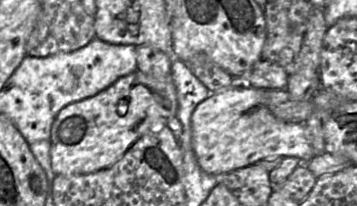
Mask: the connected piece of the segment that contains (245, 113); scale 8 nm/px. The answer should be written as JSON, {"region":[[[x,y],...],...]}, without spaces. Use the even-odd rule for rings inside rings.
{"region":[[[236,82],[229,88],[211,93],[203,102],[197,105],[191,116],[192,147],[197,162],[203,171],[223,175],[225,173],[253,165],[270,156],[296,157],[302,163],[307,163],[314,157],[313,148],[309,142],[304,124],[285,122],[273,115],[262,103],[262,91]]]}

